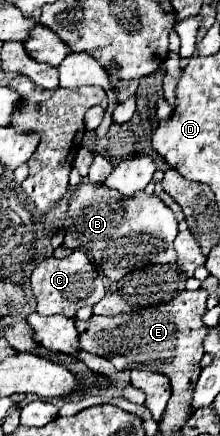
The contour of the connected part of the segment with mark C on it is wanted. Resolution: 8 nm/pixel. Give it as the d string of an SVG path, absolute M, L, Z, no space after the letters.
M74 250L66 258L56 258L48 256L42 260L36 270L30 276L32 292L36 298L36 312L42 316L52 316L52 314L62 314L68 318L74 318L76 312L86 306L86 304L96 304L98 300L104 298L104 284L100 274L96 272L94 264L88 260L88 256L80 250Z

